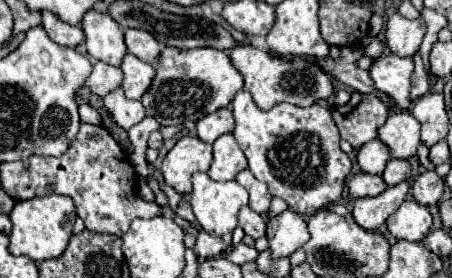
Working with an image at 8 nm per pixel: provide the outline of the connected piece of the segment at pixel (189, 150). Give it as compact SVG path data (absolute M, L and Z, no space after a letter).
M185 136L165 156L161 174L163 180L179 194L189 194L191 176L195 172L207 172L211 162L213 162L211 144L201 142L199 138L193 136Z

